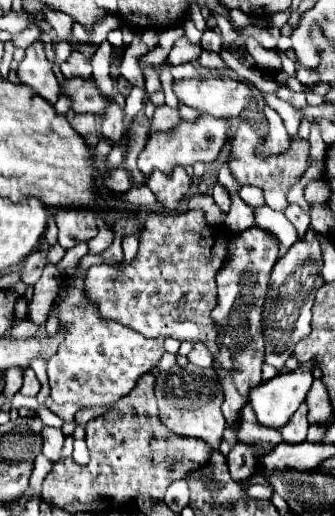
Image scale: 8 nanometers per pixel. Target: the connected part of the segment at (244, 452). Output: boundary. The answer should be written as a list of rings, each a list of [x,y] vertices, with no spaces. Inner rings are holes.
[[[239,440],[235,442],[235,446],[227,454],[227,466],[229,466],[233,480],[249,478],[249,474],[253,474],[253,470],[257,468],[257,458],[253,458],[253,456],[257,452],[259,452],[259,446],[251,446],[251,444],[245,444]]]

